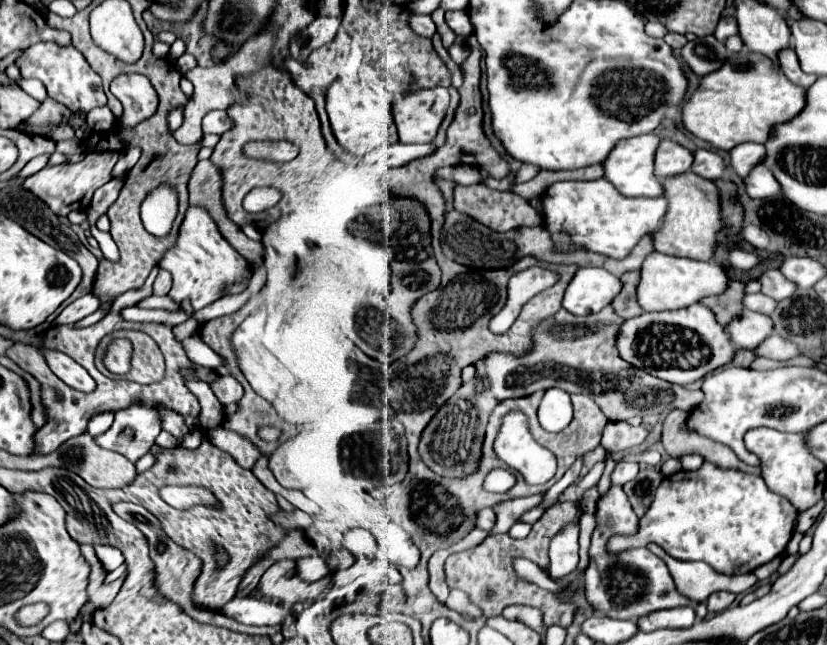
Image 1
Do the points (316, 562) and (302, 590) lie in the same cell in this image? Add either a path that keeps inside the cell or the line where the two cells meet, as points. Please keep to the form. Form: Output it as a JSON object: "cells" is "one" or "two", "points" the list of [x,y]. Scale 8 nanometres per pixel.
{"cells":"two","points":[[296,560],[297,575],[305,581],[315,582],[327,575],[331,575]]}

